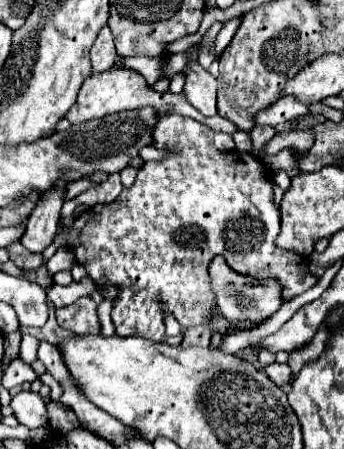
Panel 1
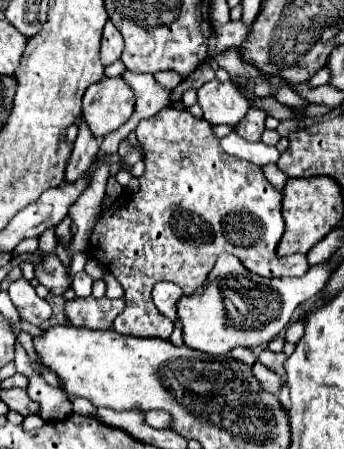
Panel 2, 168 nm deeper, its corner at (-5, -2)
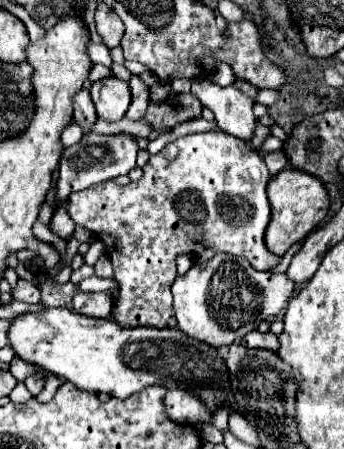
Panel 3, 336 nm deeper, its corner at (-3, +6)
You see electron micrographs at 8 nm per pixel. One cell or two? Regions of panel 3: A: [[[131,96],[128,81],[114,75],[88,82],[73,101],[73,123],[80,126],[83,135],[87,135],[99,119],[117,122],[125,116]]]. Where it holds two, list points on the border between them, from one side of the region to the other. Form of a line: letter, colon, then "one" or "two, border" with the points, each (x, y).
A: two, border (87, 85), (88, 94), (99, 118)

